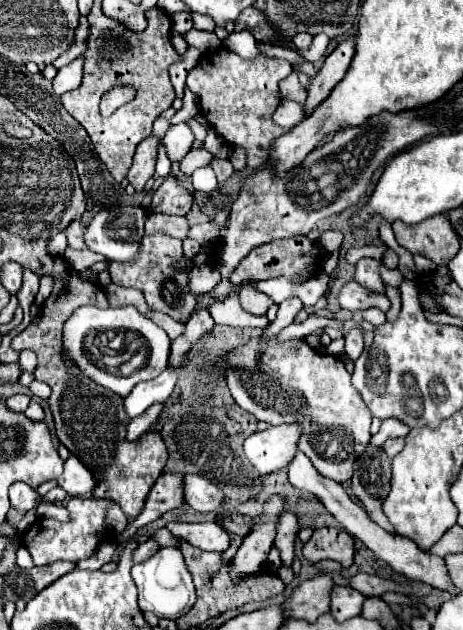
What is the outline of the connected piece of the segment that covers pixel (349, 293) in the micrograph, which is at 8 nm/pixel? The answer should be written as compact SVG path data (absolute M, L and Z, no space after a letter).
M350 281L348 285L344 285L344 289L338 295L338 301L340 301L342 309L348 309L348 311L364 311L370 307L378 307L386 313L390 309L390 301L386 295L370 293L356 281Z

